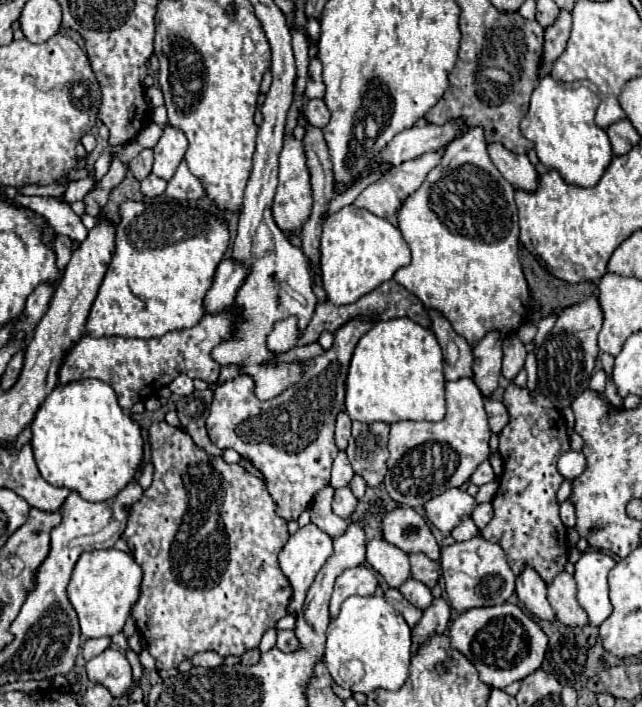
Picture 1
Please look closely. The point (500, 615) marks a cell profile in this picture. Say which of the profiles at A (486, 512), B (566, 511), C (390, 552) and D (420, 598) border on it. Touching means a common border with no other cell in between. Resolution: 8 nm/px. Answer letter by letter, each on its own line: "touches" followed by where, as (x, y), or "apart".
A: apart
B: apart
C: apart
D: apart

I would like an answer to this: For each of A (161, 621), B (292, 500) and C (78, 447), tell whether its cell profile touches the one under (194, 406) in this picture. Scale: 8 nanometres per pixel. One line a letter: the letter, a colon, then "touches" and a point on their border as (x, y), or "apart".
A: touches (197, 445)
B: touches (205, 426)
C: apart

